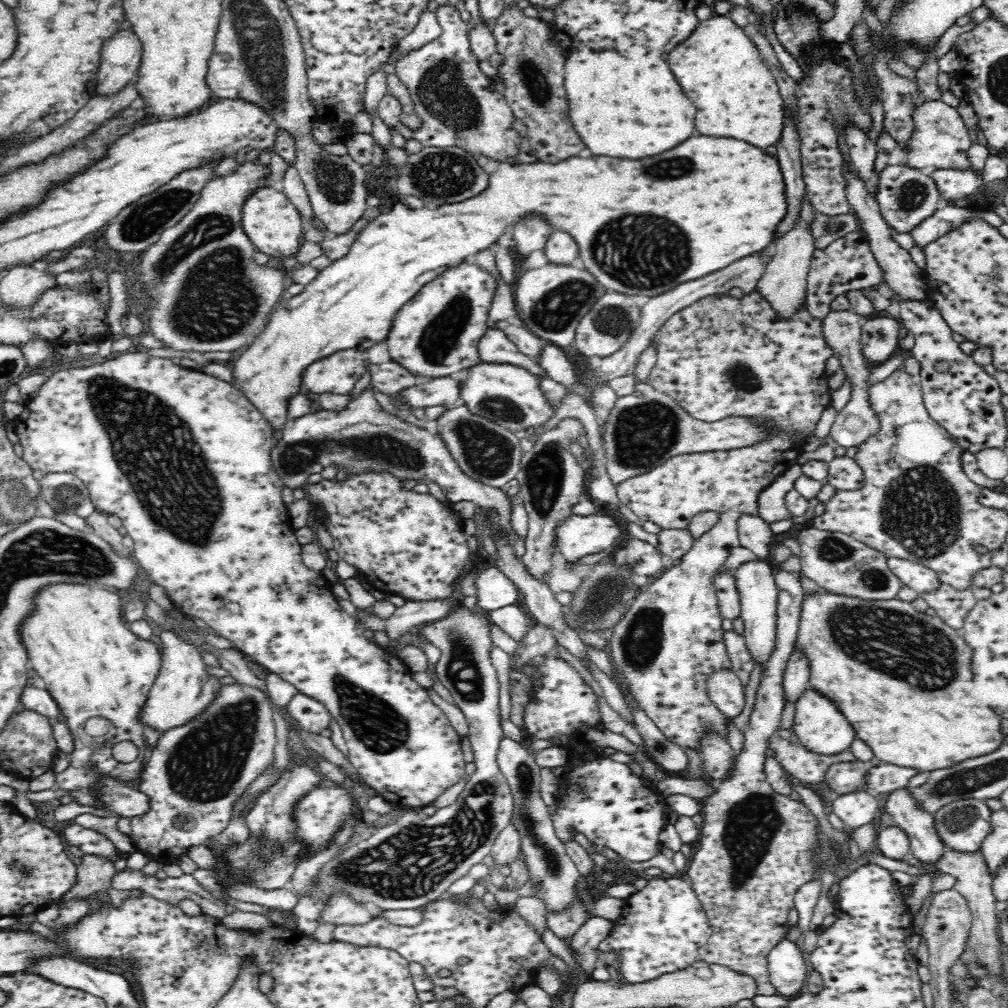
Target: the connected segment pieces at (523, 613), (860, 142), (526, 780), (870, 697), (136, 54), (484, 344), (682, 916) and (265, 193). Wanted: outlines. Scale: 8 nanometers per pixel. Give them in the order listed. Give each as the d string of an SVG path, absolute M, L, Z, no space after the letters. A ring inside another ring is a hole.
M522 604L503 606L490 613L495 625L518 645L526 640L527 632L535 625L533 616Z
M852 128L848 131L845 144L849 164L855 169L855 174L862 181L867 194L875 197L879 180L879 172L874 168L874 160L879 151L876 143L869 139L866 132Z
M503 736L499 744L497 764L513 794L515 812L511 822L514 823L514 827L518 827L522 835L521 853L524 854L528 874L534 882L534 888L540 887L536 889L534 896L544 902L546 912L559 912L559 908L569 905L574 899L579 899L578 880L581 874L576 863L567 855L563 842L558 838L553 827L553 818L541 797L541 767L532 754L528 754L527 748L506 736Z
M816 592L805 595L802 602L802 612L799 622L799 630L795 647L804 647L810 657L810 687L819 689L828 698L835 701L840 711L850 721L857 738L863 740L882 763L888 763L904 768L914 768L920 773L930 774L933 771L945 770L956 767L968 760L992 755L992 752L1000 749L1006 742L1006 734L1002 732L1002 717L994 708L966 700L968 690L973 689L974 673L972 672L972 647L966 643L961 630L954 629L944 622L938 615L928 615L917 611L910 602L900 599L888 600L860 600L847 596L829 595L827 592ZM880 662L890 662L890 674L888 668Z
M129 25L111 36L101 48L94 93L112 96L135 80L141 64L141 42Z
M490 326L486 334L480 338L479 355L482 362L512 364L534 376L548 376L548 371L538 363L538 360L520 352L500 328Z
M676 875L666 879L648 879L648 884L642 890L637 890L625 901L622 914L615 920L610 936L599 942L597 948L598 950L618 949L622 953L619 973L629 983L639 983L652 980L667 972L684 970L693 962L698 961L699 950L708 944L712 931L708 917L701 907L701 902L685 877Z
M271 186L260 188L247 200L243 208L242 224L256 250L272 256L272 263L290 258L300 250L304 229L307 227L295 204L292 204L284 192L279 192Z

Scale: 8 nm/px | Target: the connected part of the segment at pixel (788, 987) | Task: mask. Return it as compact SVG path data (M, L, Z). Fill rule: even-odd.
M784 938L771 948L767 971L777 994L789 998L804 991L810 969L801 943Z

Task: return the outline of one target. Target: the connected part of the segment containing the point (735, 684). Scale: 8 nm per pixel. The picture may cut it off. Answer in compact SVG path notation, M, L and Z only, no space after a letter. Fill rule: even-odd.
M730 667L710 671L705 678L708 700L727 718L738 716L744 708L744 684Z

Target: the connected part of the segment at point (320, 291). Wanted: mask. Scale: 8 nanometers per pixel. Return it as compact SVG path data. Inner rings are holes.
M700 134L700 136L690 136L688 140L684 140L684 144L676 146L670 152L664 152L660 156L652 156L652 158L646 158L646 160L612 160L612 158L606 158L606 156L583 158L576 155L556 164L540 161L536 163L517 163L514 160L510 162L502 161L498 164L497 170L490 174L488 190L484 190L476 198L456 202L456 204L444 204L435 209L427 207L414 209L406 206L404 202L396 203L390 212L381 213L377 218L371 220L349 246L348 252L340 258L332 260L332 264L326 266L324 270L320 270L312 282L303 286L304 290L300 294L296 294L296 296L286 294L276 304L276 307L272 308L263 332L260 332L260 335L252 340L248 350L244 354L240 354L238 360L234 362L234 366L232 366L233 385L244 395L244 399L248 400L248 403L264 417L265 422L270 424L269 429L271 434L274 434L272 437L273 444L277 442L276 432L280 432L289 419L289 401L300 392L303 385L302 374L304 372L302 370L306 370L315 360L326 358L336 351L346 350L347 348L366 351L367 348L380 341L384 342L391 330L394 315L420 291L420 288L424 287L424 284L432 282L446 268L458 264L462 259L488 249L500 236L505 234L508 225L514 224L520 216L534 211L542 213L553 228L564 229L576 238L575 241L578 242L579 248L578 262L582 262L584 267L593 276L596 276L596 279L604 287L624 295L654 297L673 290L678 284L697 280L700 276L707 276L714 270L724 268L726 264L738 260L738 258L744 258L744 256L754 254L754 252L762 252L764 248L774 244L778 224L788 214L788 194L786 194L786 182L784 182L777 157L774 158L774 156L766 154L762 148L748 144L744 140L734 140L734 138L724 138L724 136L716 138L716 136L702 136Z

